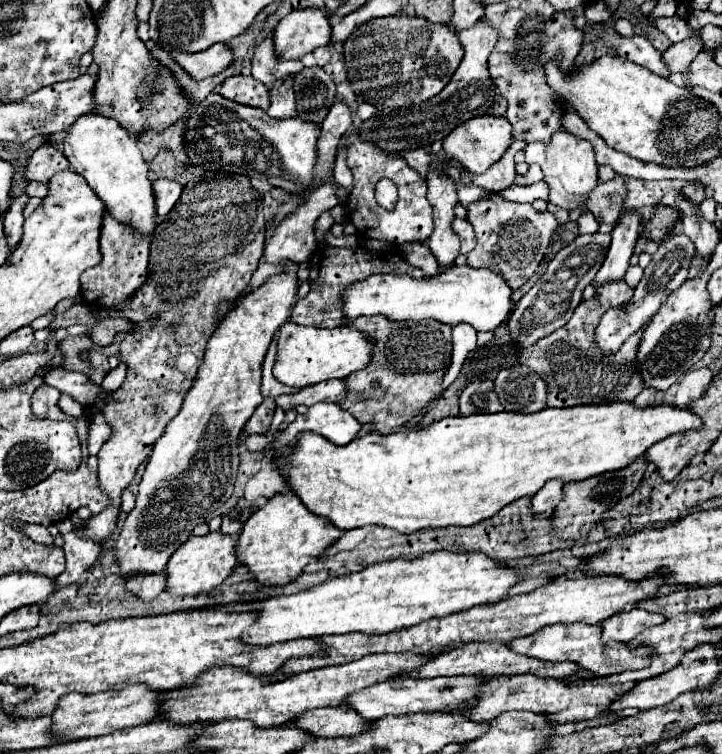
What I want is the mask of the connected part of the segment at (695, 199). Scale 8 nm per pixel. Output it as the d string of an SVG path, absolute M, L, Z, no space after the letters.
M685 186L685 188L681 190L681 194L683 194L687 200L691 200L693 204L701 204L703 198L705 198L703 186Z

